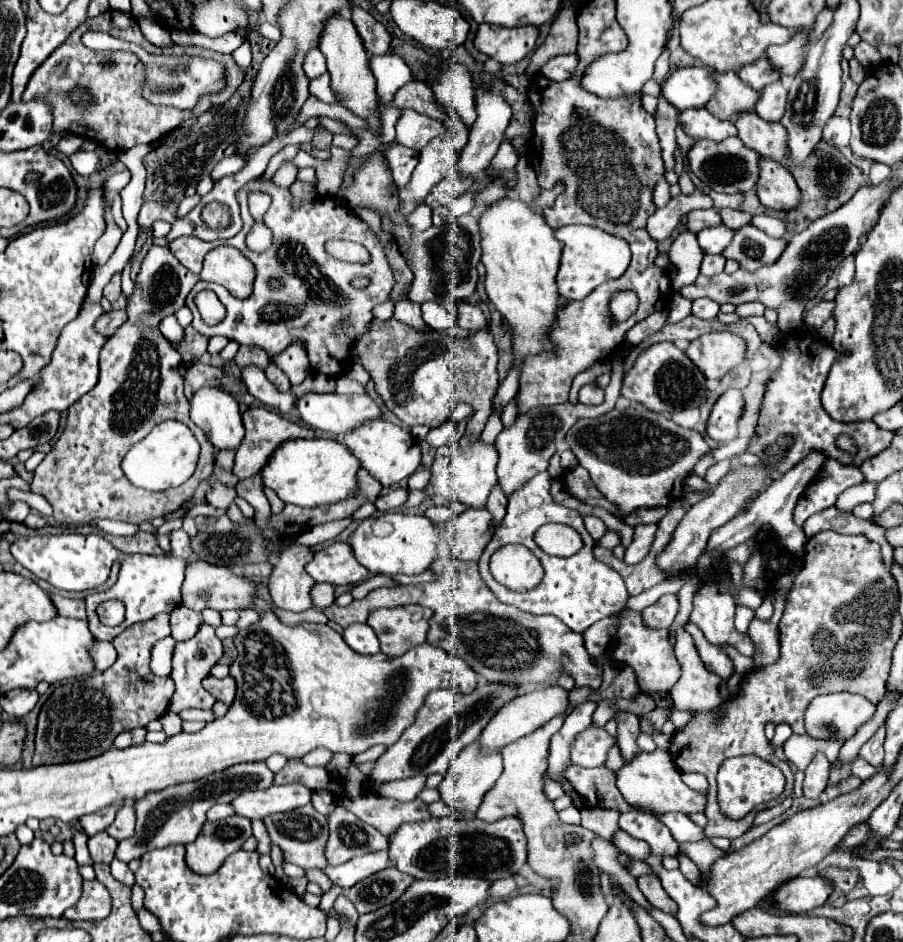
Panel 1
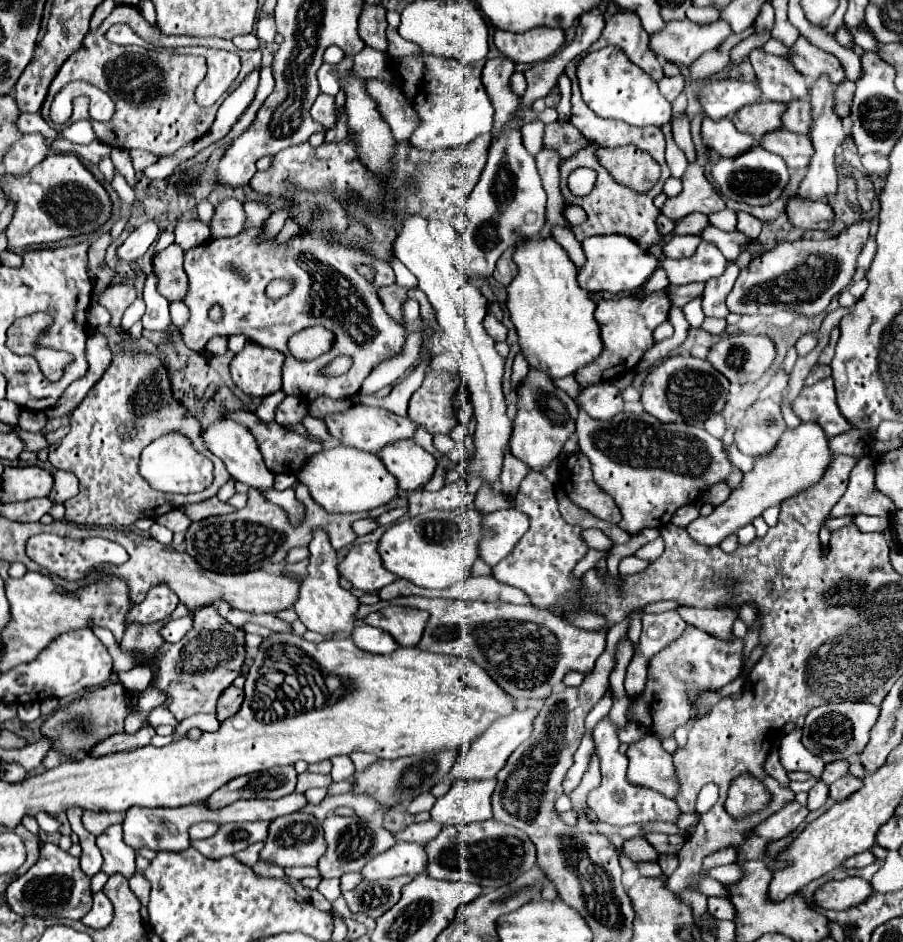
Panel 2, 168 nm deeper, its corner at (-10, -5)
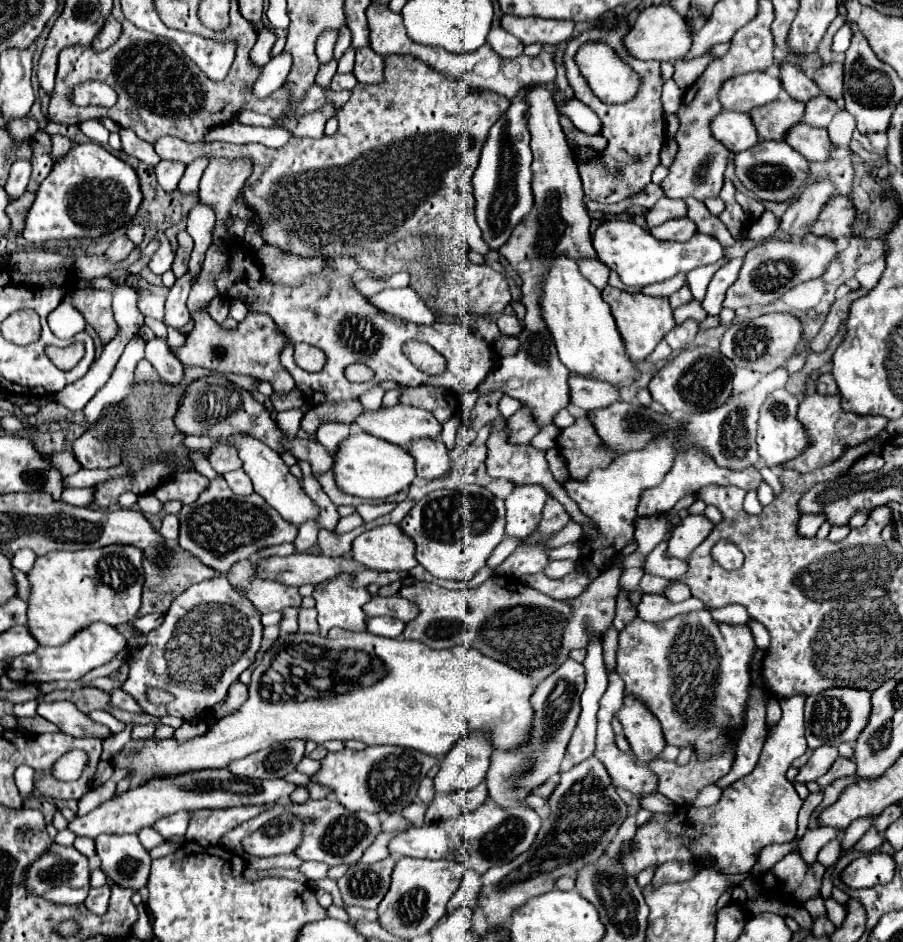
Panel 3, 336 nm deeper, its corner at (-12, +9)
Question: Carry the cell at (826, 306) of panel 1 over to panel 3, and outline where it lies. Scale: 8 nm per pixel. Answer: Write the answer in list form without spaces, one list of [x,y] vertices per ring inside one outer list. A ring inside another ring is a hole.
[[[860,288],[860,290],[854,290],[854,292],[850,292],[846,298],[842,298],[842,300],[836,300],[834,304],[832,304],[832,308],[830,308],[830,314],[828,314],[828,318],[826,318],[826,322],[824,322],[824,326],[822,326],[822,330],[820,330],[820,334],[816,336],[816,340],[812,342],[812,350],[826,350],[828,346],[830,346],[830,342],[832,342],[832,338],[838,334],[838,330],[840,330],[840,326],[846,322],[846,318],[848,318],[848,312],[850,312],[850,304],[856,300],[856,298],[860,298],[860,296],[864,296],[868,290],[864,290],[864,288]]]

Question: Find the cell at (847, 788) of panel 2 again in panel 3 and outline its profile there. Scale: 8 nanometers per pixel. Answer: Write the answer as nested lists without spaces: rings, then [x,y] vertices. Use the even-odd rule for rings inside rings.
[[[838,756],[838,760],[832,764],[832,768],[824,776],[820,776],[816,782],[820,784],[820,788],[826,788],[832,780],[838,780],[838,778],[844,778],[844,776],[854,776],[854,774],[856,774],[854,760]]]

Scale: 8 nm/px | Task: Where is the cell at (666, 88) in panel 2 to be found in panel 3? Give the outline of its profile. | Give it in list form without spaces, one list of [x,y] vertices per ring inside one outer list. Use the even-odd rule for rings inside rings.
[[[668,80],[664,84],[664,90],[662,90],[662,108],[664,108],[664,114],[676,114],[680,104],[682,104],[682,98],[684,98],[684,92],[676,86],[674,80]]]

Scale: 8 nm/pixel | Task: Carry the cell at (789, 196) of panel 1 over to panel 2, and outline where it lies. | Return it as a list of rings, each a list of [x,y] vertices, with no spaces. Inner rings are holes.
[[[792,196],[786,204],[786,216],[796,228],[826,230],[834,218],[834,212],[826,202],[802,202],[802,198]]]

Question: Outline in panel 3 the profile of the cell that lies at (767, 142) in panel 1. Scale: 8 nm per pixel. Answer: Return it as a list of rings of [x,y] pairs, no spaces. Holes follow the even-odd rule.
[[[800,122],[792,128],[792,132],[788,132],[786,142],[796,152],[802,152],[802,156],[806,156],[810,162],[824,162],[830,158],[832,142],[828,138],[826,128],[816,128],[808,126],[806,122]]]

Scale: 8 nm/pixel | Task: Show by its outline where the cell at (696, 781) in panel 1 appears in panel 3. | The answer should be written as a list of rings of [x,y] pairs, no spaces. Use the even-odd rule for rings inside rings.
[[[752,686],[750,691],[750,700],[746,711],[746,724],[744,732],[738,738],[738,756],[734,760],[732,770],[718,780],[716,784],[720,788],[728,788],[732,782],[744,778],[746,774],[750,774],[758,762],[762,744],[764,744],[764,736],[766,736],[766,699],[767,691],[762,686]]]

